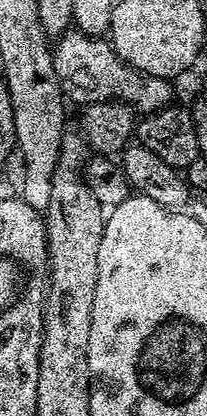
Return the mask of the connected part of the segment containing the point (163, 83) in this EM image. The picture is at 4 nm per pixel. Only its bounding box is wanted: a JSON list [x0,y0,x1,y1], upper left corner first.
[52,28,174,115]

